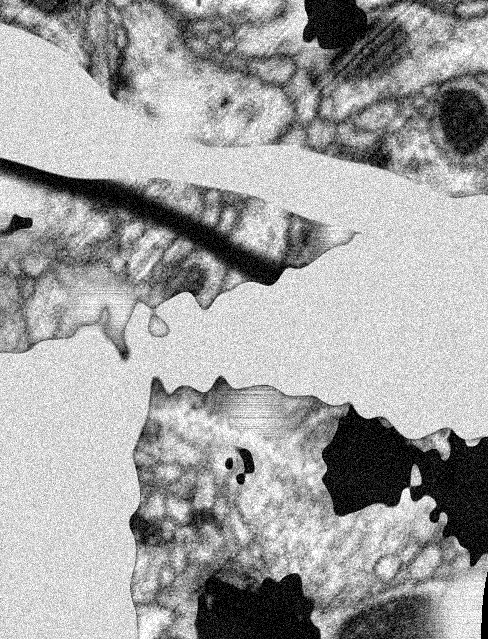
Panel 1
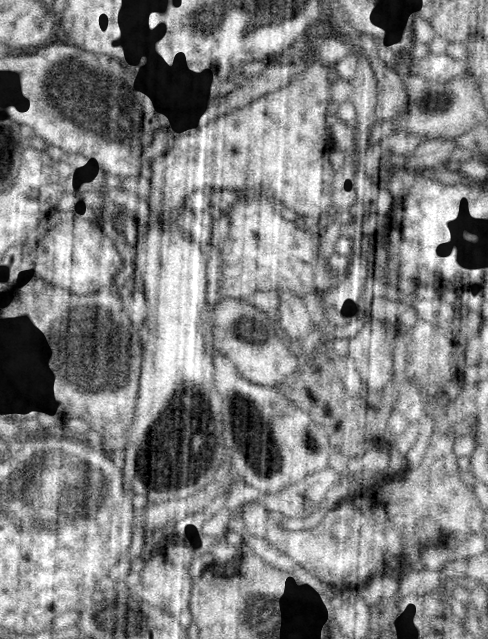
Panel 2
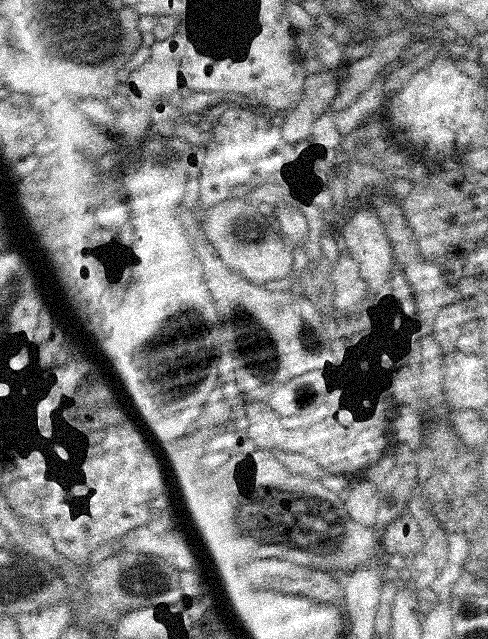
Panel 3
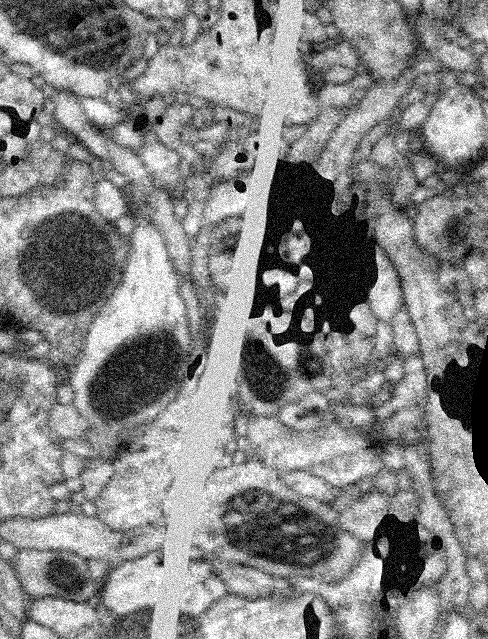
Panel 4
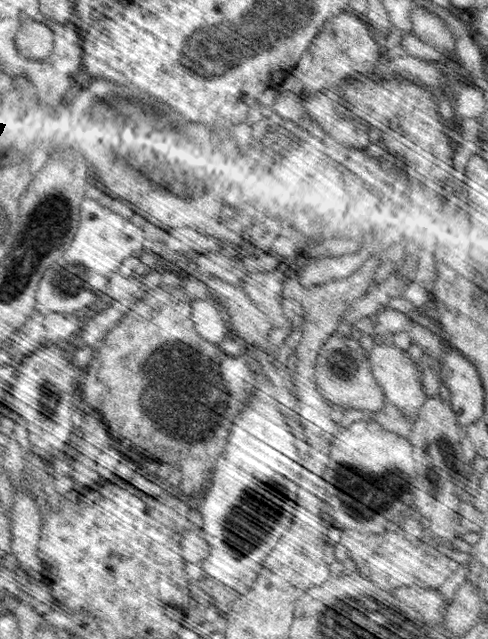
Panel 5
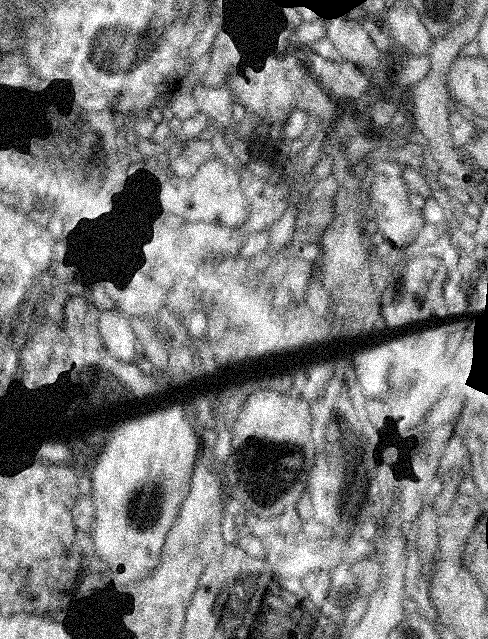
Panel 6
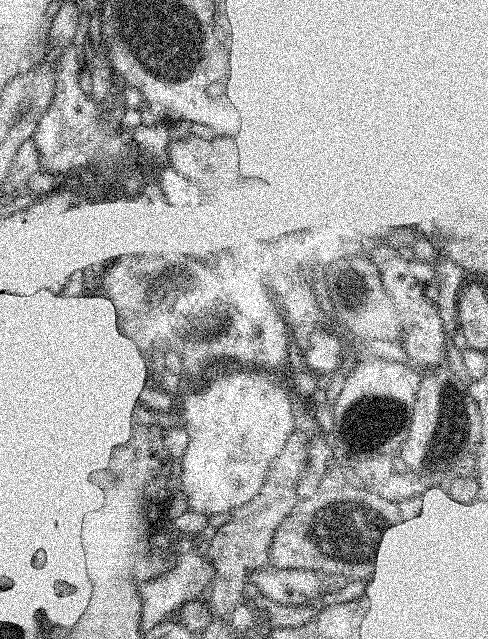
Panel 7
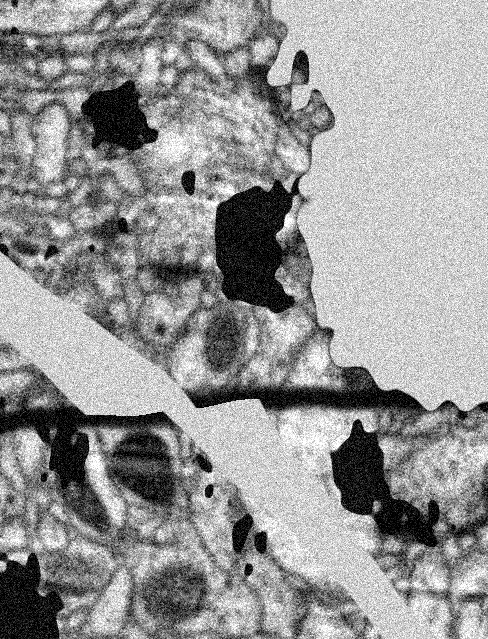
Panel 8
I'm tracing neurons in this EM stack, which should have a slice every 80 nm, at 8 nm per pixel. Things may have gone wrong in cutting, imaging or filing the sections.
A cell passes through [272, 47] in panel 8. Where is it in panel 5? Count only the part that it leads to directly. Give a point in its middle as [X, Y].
[346, 132]

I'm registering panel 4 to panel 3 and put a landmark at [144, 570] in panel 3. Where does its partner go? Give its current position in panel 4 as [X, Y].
[56, 563]

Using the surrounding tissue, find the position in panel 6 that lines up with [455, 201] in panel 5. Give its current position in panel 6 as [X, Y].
[360, 207]

